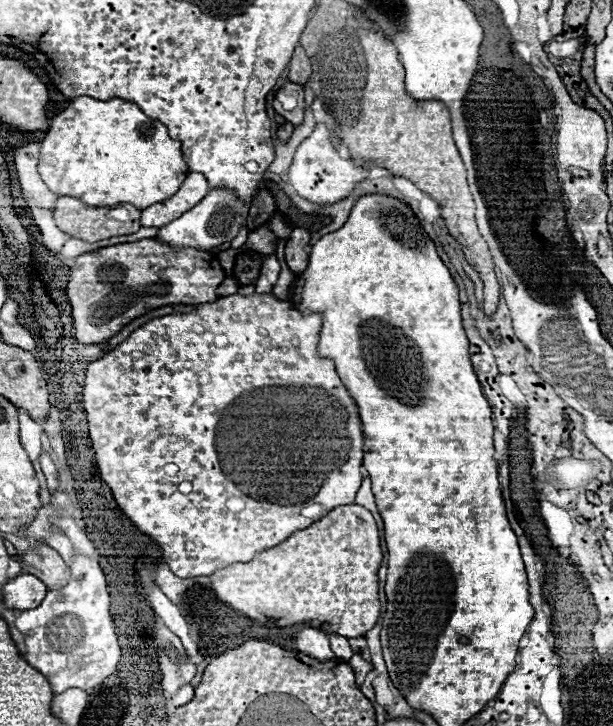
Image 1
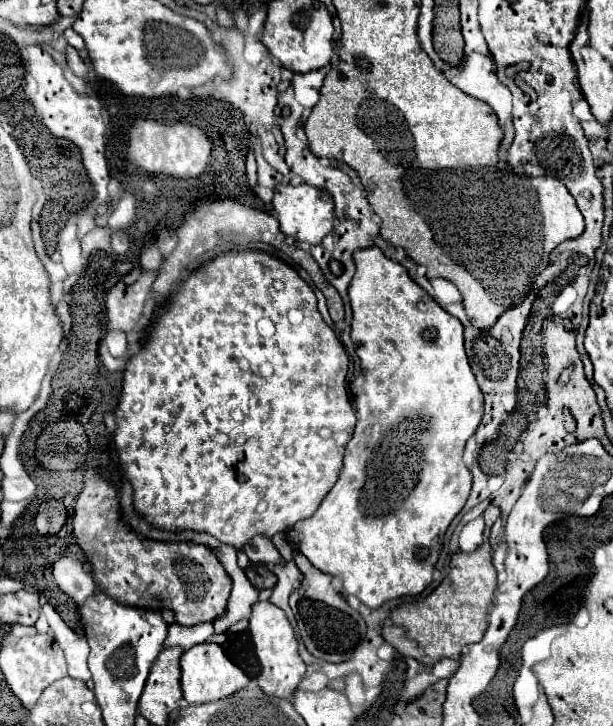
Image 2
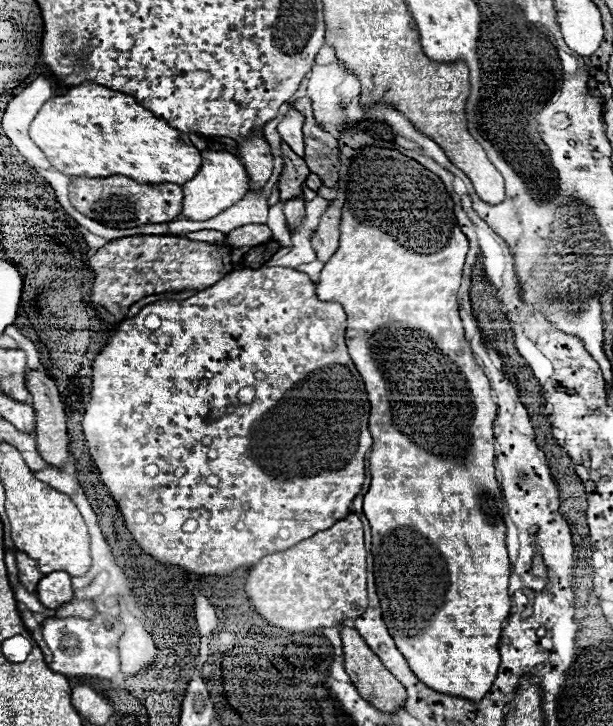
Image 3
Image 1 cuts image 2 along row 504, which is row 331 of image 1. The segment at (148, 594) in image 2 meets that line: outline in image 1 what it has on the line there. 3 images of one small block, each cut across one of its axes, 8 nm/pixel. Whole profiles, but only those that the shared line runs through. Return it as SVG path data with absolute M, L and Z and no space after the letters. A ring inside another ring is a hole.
M150 238L86 252L76 258L66 286L76 340L80 344L100 344L154 308L214 302L216 288L222 280L224 270L216 254L196 248L174 252L166 244Z

